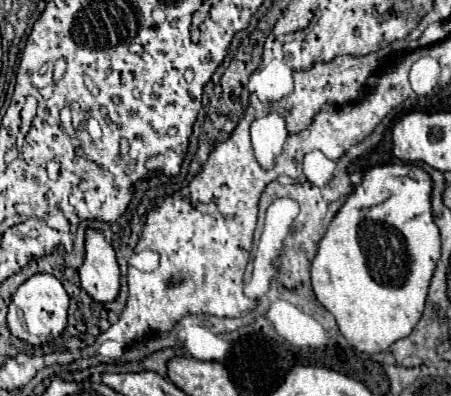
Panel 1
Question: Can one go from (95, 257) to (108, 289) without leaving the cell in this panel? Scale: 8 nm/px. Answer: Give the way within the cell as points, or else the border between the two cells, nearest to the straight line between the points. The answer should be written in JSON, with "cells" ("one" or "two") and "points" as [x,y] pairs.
{"cells":"one","points":[[105,284]]}

